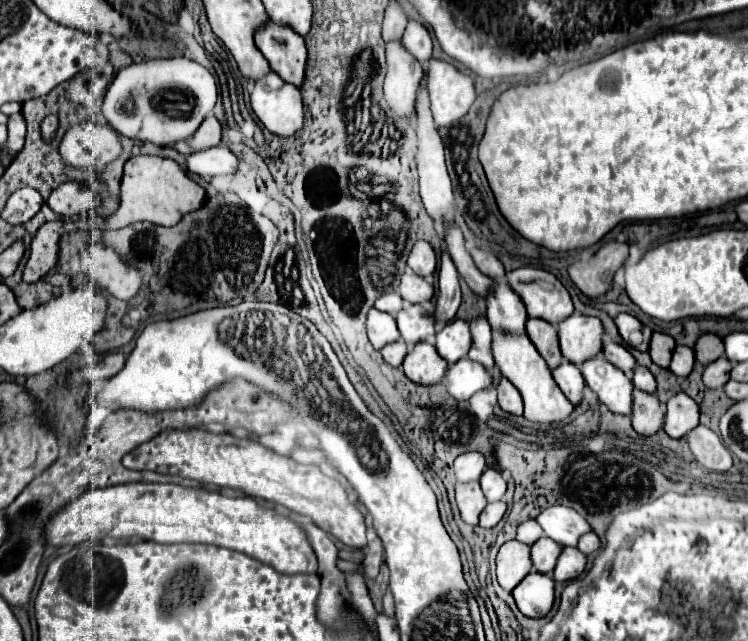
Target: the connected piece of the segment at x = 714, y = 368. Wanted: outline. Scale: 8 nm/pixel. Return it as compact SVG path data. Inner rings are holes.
M721 356L719 360L705 366L703 384L709 388L723 388L723 384L729 380L729 370L731 370L731 362L725 356Z

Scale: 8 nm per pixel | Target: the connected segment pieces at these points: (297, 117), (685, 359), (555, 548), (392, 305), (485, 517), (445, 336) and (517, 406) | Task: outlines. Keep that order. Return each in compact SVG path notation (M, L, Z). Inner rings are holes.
M267 72L255 80L251 108L265 128L277 136L291 136L303 126L301 94L293 84L285 84L277 72Z
M677 346L673 350L673 360L671 360L669 370L677 376L689 376L689 372L693 370L693 364L695 364L693 350L689 346Z
M539 538L531 546L531 560L533 560L533 570L541 574L551 574L557 562L557 556L561 554L561 544L549 540L549 538Z
M395 292L383 294L381 298L375 300L375 308L381 312L387 312L387 314L397 314L401 310L401 306L403 306L403 298Z
M493 502L493 504L487 504L485 510L481 512L481 518L479 518L479 526L481 528L495 528L499 524L499 520L503 518L505 514L505 502Z
M451 320L445 324L441 332L437 332L437 352L447 360L449 364L455 364L459 358L463 358L469 352L471 346L471 332L469 324L463 320Z
M499 378L499 384L497 384L497 392L499 392L499 406L509 412L509 414L517 414L521 416L523 414L523 400L521 400L521 394L519 390L507 380L507 378Z

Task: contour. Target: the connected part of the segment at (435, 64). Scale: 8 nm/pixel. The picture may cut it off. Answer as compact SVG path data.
M431 58L425 70L435 126L449 126L463 118L475 100L473 80L453 64Z

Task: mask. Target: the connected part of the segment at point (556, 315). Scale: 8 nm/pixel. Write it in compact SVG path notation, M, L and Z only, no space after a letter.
M517 268L507 272L507 282L521 296L527 314L551 324L573 314L573 302L567 288L545 270Z

